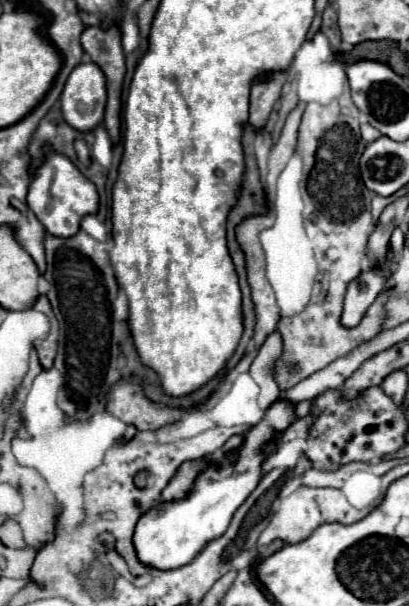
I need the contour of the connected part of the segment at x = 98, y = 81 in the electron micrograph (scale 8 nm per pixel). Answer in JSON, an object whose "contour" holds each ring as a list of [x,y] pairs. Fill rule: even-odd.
{"contour":[[[80,63],[72,69],[60,95],[62,115],[78,131],[92,131],[104,117],[106,79],[96,63]]]}

